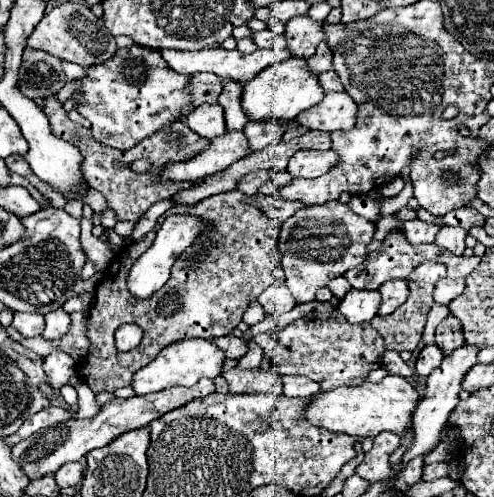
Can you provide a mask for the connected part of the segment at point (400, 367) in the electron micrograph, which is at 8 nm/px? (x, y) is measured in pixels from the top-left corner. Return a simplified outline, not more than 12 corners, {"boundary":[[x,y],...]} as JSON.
{"boundary":[[386,350],[382,365],[390,374],[413,377],[414,371],[398,352]]}

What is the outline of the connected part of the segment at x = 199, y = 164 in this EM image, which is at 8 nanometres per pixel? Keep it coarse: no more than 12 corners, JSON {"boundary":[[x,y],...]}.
{"boundary":[[227,132],[163,180],[199,180],[249,154],[243,132]]}

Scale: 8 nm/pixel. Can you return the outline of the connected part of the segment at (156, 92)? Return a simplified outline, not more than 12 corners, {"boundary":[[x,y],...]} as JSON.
{"boundary":[[133,44],[81,80],[93,138],[129,150],[193,110],[189,76]]}

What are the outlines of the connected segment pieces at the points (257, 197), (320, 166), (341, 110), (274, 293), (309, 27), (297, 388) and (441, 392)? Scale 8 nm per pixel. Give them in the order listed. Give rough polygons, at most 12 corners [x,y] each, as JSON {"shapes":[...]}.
{"shapes":[[[261,192],[249,196],[273,224],[291,218],[301,202],[283,202]],[[299,150],[287,166],[293,178],[319,178],[337,166],[333,150]],[[347,92],[323,102],[295,120],[309,130],[351,130],[357,104]],[[279,282],[257,300],[267,314],[281,316],[297,306],[289,288]],[[291,18],[287,48],[309,58],[325,40],[323,22]],[[283,376],[283,394],[313,396],[319,386],[303,376]],[[461,346],[427,376],[403,466],[437,446],[459,404],[477,346]]]}

